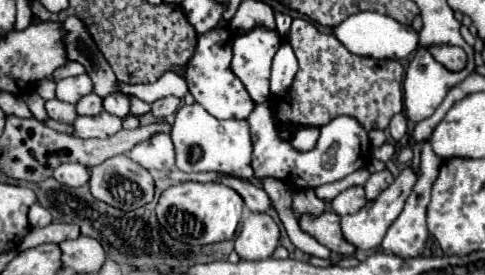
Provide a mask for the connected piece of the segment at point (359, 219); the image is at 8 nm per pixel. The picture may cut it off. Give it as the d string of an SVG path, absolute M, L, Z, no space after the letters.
M406 168L392 184L390 188L386 188L376 200L370 200L362 210L358 210L356 214L348 214L342 216L342 236L346 238L346 242L350 242L356 250L374 250L380 246L388 226L398 218L398 214L402 212L402 204L406 202L406 196L410 196L412 186L416 184L416 172L412 168Z

